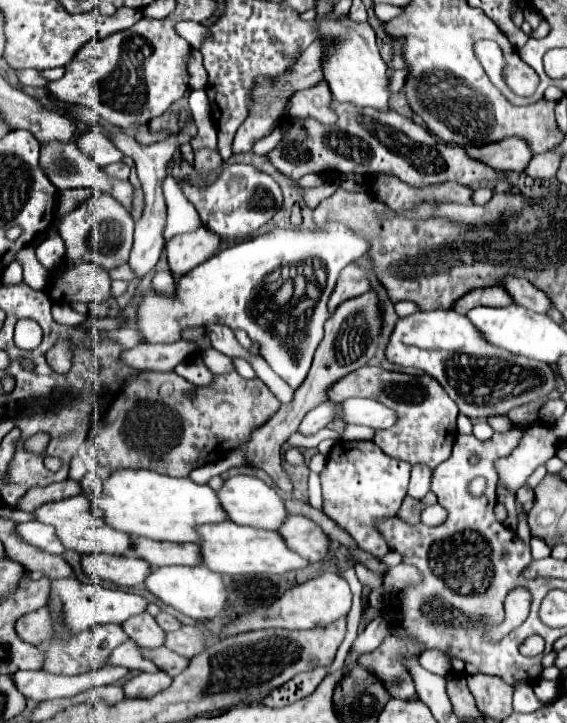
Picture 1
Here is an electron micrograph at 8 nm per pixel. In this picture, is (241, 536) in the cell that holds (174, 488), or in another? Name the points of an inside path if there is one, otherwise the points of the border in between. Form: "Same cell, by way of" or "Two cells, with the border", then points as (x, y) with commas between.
Two cells, with the border (197, 543), (199, 541), (199, 538), (197, 538), (195, 526), (228, 520)

